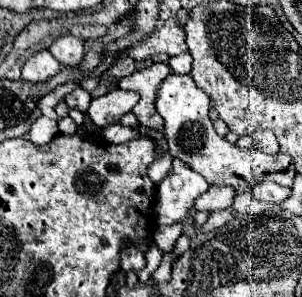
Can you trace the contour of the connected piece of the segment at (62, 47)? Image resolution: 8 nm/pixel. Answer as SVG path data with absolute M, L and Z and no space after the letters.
M62 35L58 39L52 41L50 45L50 53L66 67L76 67L82 59L84 59L84 53L82 53L82 45L84 41L74 37L74 35Z

